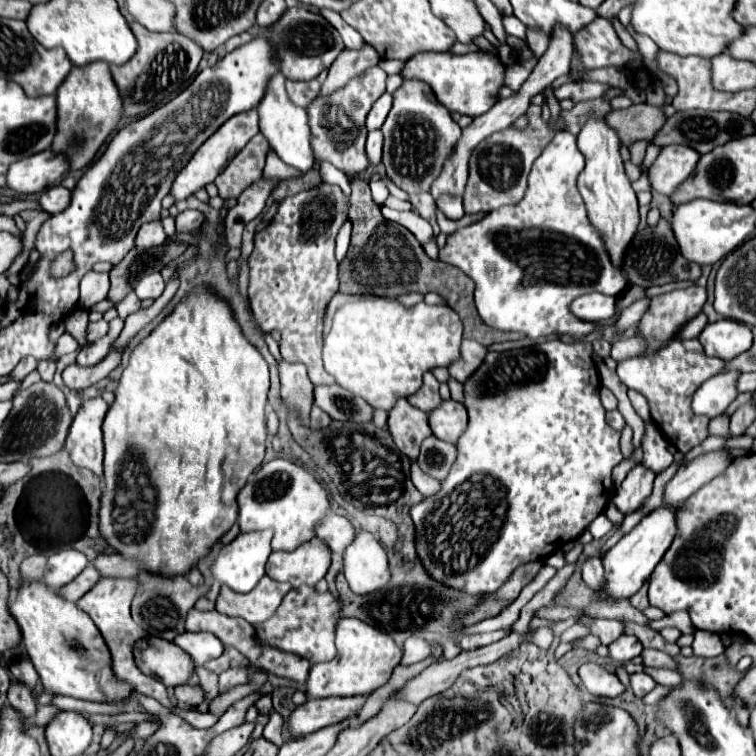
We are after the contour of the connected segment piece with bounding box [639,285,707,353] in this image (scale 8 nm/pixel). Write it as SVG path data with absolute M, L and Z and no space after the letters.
M691 285L687 289L677 289L651 299L651 307L641 317L639 331L649 341L647 353L669 343L683 323L693 319L703 303L707 301L707 291L701 285Z

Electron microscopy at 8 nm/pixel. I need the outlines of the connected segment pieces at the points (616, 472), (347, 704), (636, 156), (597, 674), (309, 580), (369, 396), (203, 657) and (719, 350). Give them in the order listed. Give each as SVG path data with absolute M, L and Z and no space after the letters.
M621 461L615 469L613 469L613 479L615 479L615 485L621 485L621 481L625 479L625 475L629 473L629 469L637 465L635 461Z
M365 695L359 697L329 697L329 699L307 699L287 719L285 727L291 737L303 737L311 731L339 723L347 717L355 717L365 703Z
M637 141L631 145L631 161L637 165L637 167L643 167L643 157L645 157L645 149L647 149L647 143L645 141Z
M595 663L581 665L581 681L583 681L583 687L587 689L587 693L591 693L597 699L617 697L625 689L615 673L607 671L605 667L595 665Z
M317 537L305 541L295 551L275 551L267 561L267 575L275 581L291 583L295 589L301 585L315 587L331 565L331 549Z
M365 295L333 315L331 331L323 341L323 363L339 387L389 411L399 397L409 397L421 387L425 371L449 367L459 357L461 333L459 315L447 305L403 307L397 299Z
M185 631L179 637L175 637L173 643L179 645L185 653L189 653L195 665L205 665L207 661L219 657L225 651L223 643L213 633L207 631L199 631L199 633Z
M721 319L715 323L707 323L707 327L697 339L701 341L707 355L729 361L751 347L753 333L749 325L731 319Z

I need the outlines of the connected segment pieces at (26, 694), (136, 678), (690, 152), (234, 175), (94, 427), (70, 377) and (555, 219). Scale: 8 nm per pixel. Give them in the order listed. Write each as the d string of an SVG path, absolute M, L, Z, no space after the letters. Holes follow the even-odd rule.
M15 681L9 687L9 703L13 707L17 707L25 717L35 715L35 699L33 699L33 691L29 685Z
M101 579L89 593L85 593L77 601L77 607L83 609L93 619L93 623L97 625L97 629L101 631L101 635L103 635L109 651L111 651L111 657L113 657L113 673L115 673L115 677L119 681L127 681L137 693L155 697L161 705L169 707L165 685L159 679L155 679L155 677L147 677L135 665L133 645L135 645L135 641L143 639L143 637L149 637L149 633L145 629L141 629L139 625L135 625L135 621L131 619L131 613L129 613L131 601L133 601L135 591L137 591L137 585L139 585L137 579Z
M687 145L663 147L647 173L651 187L663 195L675 193L675 189L695 171L699 157L701 155Z
M257 133L239 155L225 167L225 171L215 179L219 189L219 197L237 199L243 189L247 189L253 181L257 181L265 167L265 155L269 151L267 139Z
M89 399L77 411L69 435L65 441L65 449L71 461L79 467L91 469L99 479L103 477L103 419L109 405L101 399Z
M113 351L109 353L99 365L95 367L79 367L79 365L69 365L63 371L63 383L73 389L73 391L83 391L95 383L99 383L101 379L105 379L117 365L119 365L119 357L121 351Z
M569 131L559 133L545 151L535 159L529 173L529 187L525 197L517 205L507 205L497 211L491 211L481 221L475 221L467 227L457 229L447 237L447 245L439 251L439 259L459 267L475 283L475 307L483 323L499 331L519 331L531 339L547 337L551 333L571 335L573 339L583 339L593 331L593 323L577 319L569 305L575 297L585 293L603 293L603 295L621 295L627 287L627 281L619 267L611 263L605 241L601 233L591 227L583 197L579 197L577 177L583 171L585 159L577 149L577 137ZM525 277L525 297L519 293Z

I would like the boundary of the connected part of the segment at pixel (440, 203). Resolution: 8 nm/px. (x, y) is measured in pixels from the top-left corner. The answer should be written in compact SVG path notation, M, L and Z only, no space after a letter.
M443 195L435 203L437 203L437 209L443 211L449 219L461 219L465 215L461 197L447 197L447 195Z

